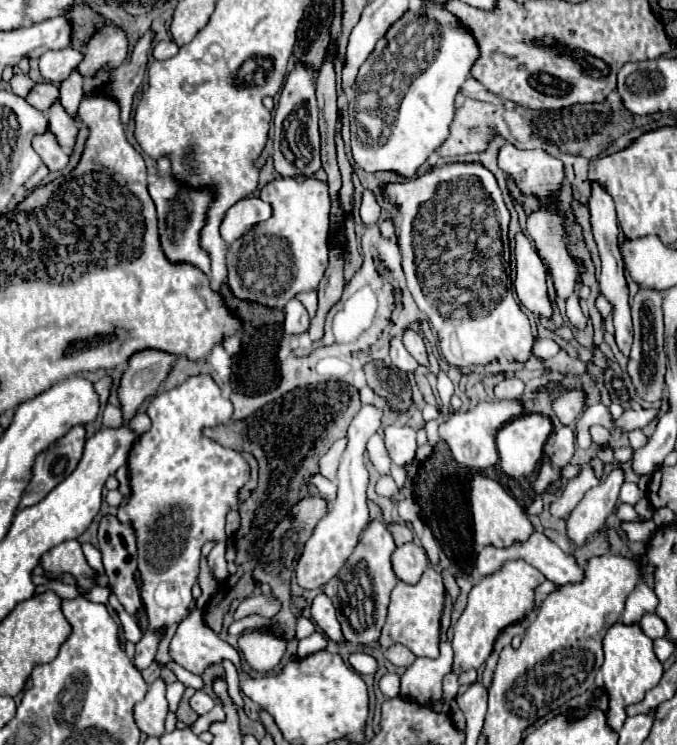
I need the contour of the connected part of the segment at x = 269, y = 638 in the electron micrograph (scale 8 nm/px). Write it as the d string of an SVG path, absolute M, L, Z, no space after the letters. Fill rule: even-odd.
M271 631L263 633L243 633L239 637L239 651L247 663L261 673L271 671L285 655L285 641Z

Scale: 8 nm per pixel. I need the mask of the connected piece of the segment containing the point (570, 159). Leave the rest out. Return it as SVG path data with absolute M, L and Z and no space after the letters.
M557 153L557 157L565 163L565 173L567 173L567 179L569 183L575 187L577 193L581 195L587 195L589 193L589 179L587 179L587 165L589 165L589 159L585 157L575 157L575 155L569 155L569 153Z

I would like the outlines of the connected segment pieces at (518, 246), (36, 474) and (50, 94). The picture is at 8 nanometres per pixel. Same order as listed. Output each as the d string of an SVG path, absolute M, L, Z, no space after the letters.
M523 231L515 235L515 265L517 265L515 291L519 301L535 315L551 317L545 265Z
M75 425L65 437L57 439L51 447L35 457L31 467L29 485L21 497L19 509L35 505L51 489L55 489L81 461L85 445L85 425Z
M39 83L27 97L29 105L39 109L41 113L47 113L47 109L59 101L59 87L53 83Z

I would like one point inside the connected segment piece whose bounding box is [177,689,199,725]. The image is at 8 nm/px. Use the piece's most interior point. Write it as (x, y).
(184, 713)

